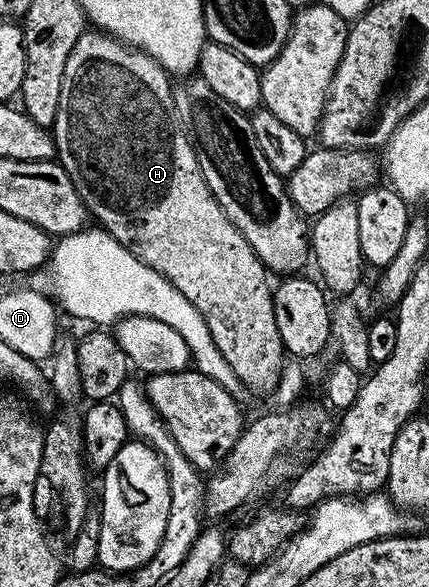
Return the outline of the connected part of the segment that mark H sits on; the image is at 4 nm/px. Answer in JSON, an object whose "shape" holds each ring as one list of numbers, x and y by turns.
{"shape":[[87,28,83,30,80,40,76,40,76,48,72,48,72,52,68,52,68,64,64,68,64,84,60,84,60,108,56,108,56,120,52,127,56,161,59,166,64,168,64,172,68,172,76,192,82,198,82,203,85,204,93,221,118,240,128,252,138,257,149,268,155,269,161,276,166,277,196,307,200,316,204,316,204,320,208,324,208,332,212,336,216,348,222,359,228,360,229,366,236,372,239,383,245,389,247,386,250,390,273,392,282,379,284,351,280,332,276,328,272,282,266,279,268,271,259,262,256,252,248,244,248,240,244,240,244,236,234,227,232,220,228,220,228,216,212,196,212,192,204,180,204,172,200,172,200,164,196,160,194,145,190,143,187,131,176,121,175,115,172,113,173,110,172,78,160,63,152,60,143,50,127,46,112,34,104,34,97,28]]}

